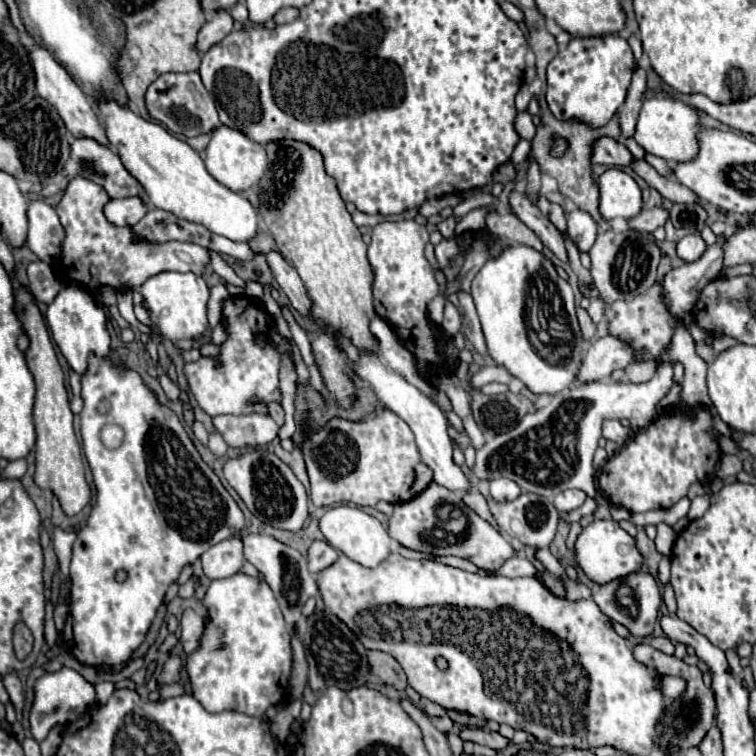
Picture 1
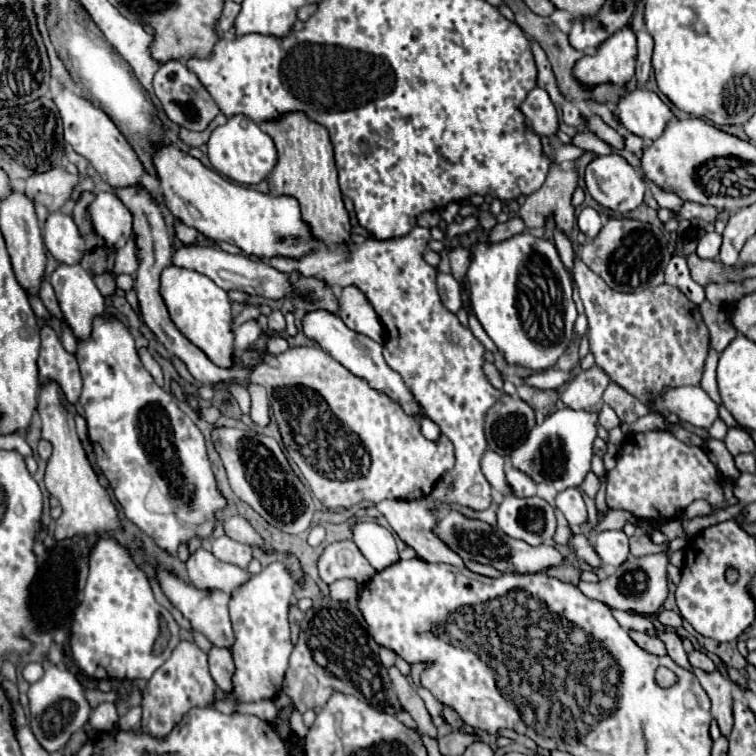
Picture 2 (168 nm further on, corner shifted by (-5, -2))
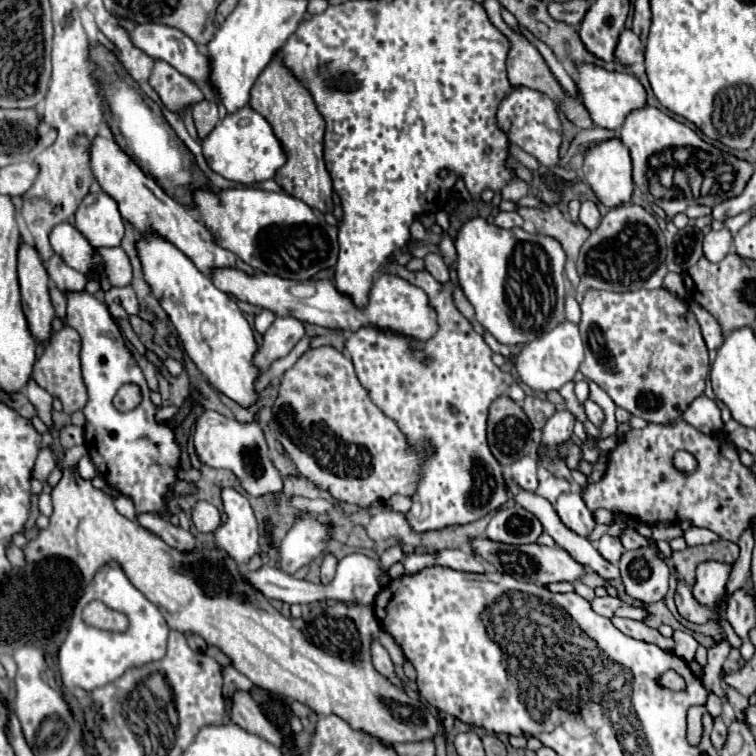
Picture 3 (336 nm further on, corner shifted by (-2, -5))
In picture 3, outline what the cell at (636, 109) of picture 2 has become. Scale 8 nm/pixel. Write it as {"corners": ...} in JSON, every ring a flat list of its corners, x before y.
{"corners":[[582,64,576,66,578,72,578,90,580,90,580,100,584,102,584,106,588,108,592,120,606,128,606,130,620,130,624,120,628,118,630,112,634,110,642,110,646,108,646,90,644,86,622,72,608,72,600,66,592,66,592,64]]}

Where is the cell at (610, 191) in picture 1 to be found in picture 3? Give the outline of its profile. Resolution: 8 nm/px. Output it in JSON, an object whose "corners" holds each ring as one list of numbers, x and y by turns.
{"corners":[[608,140,584,154,584,164,582,172,586,176,588,186,596,194,596,198,606,206,606,208,616,208,622,204,628,204,634,192,634,182,632,182,632,164,630,164,630,154,628,148,620,140]]}

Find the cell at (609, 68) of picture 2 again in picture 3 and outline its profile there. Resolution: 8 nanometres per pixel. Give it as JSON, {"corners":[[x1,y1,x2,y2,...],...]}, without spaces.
{"corners":[[624,30,618,38,614,56,620,64,624,66,632,66,636,62,644,62,644,46,640,44,638,36,632,34,632,30]]}

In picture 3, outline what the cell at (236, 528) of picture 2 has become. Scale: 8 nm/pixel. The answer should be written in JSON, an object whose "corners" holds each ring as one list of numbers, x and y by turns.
{"corners":[[198,502,194,506,194,526,200,532,214,532,222,526,222,514,216,506,208,502]]}

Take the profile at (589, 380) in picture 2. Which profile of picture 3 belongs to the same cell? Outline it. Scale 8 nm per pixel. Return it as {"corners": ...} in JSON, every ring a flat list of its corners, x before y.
{"corners":[[558,410,552,418,548,418,542,430,542,444,546,450,552,450,556,444,566,442,572,436,576,416,570,410]]}

